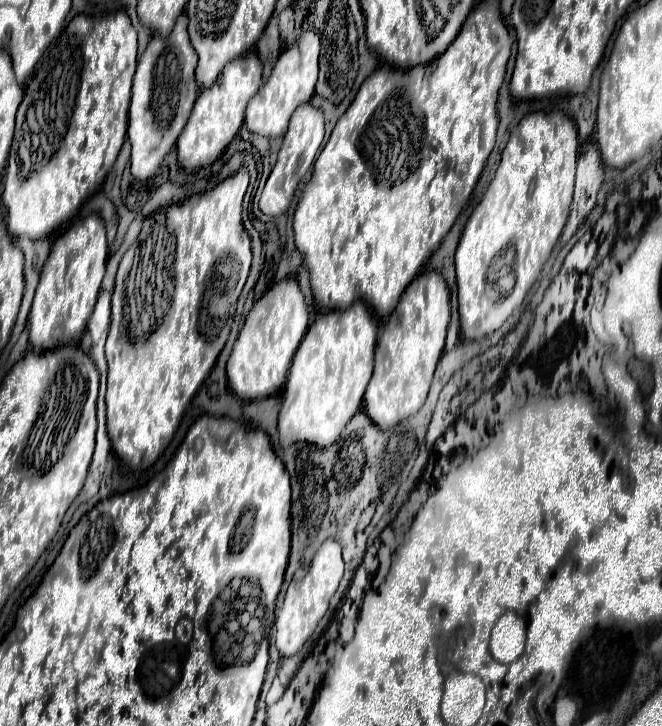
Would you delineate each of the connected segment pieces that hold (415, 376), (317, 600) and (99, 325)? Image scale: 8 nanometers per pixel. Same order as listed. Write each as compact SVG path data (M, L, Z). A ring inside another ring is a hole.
M437 270L419 274L403 292L377 342L373 376L363 400L363 410L373 420L373 424L379 428L389 428L413 416L423 406L435 366L443 354L449 322L449 288L443 276Z
M327 540L317 554L313 556L307 572L303 574L303 578L297 580L297 576L293 578L293 582L287 588L285 594L285 602L279 610L275 610L275 628L277 628L277 648L281 652L281 656L293 656L297 654L303 644L307 642L307 638L313 634L313 630L317 628L319 620L325 616L329 602L339 586L343 578L343 558L341 558L341 548L335 540Z
M101 290L99 298L97 298L97 304L95 304L95 310L93 310L93 314L89 318L89 324L87 324L87 332L93 340L93 344L101 338L103 332L107 332L109 316L111 316L111 292Z

